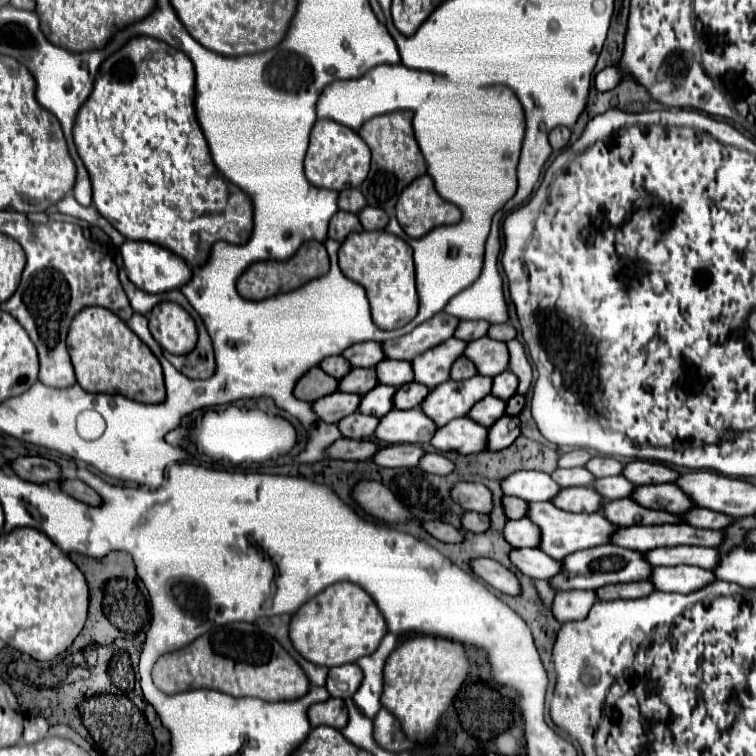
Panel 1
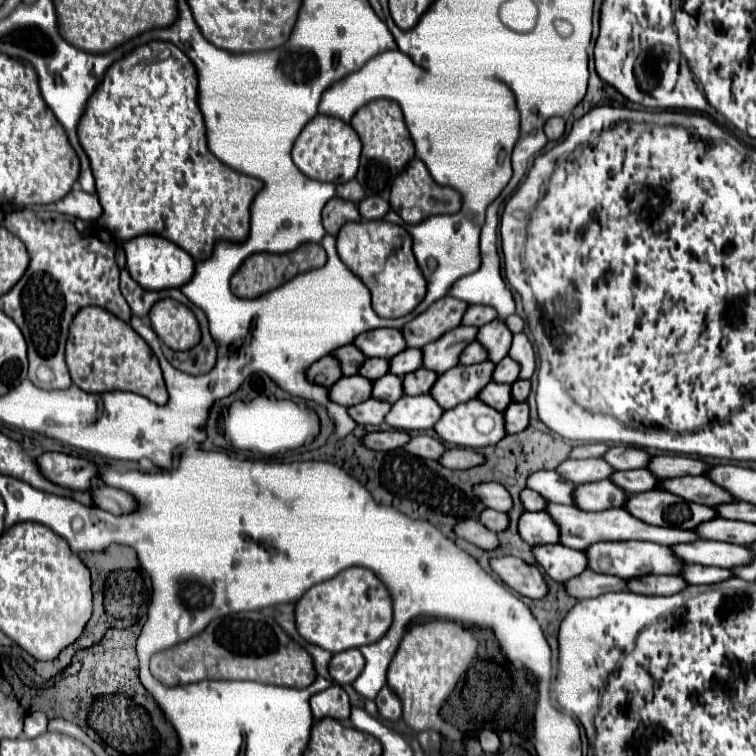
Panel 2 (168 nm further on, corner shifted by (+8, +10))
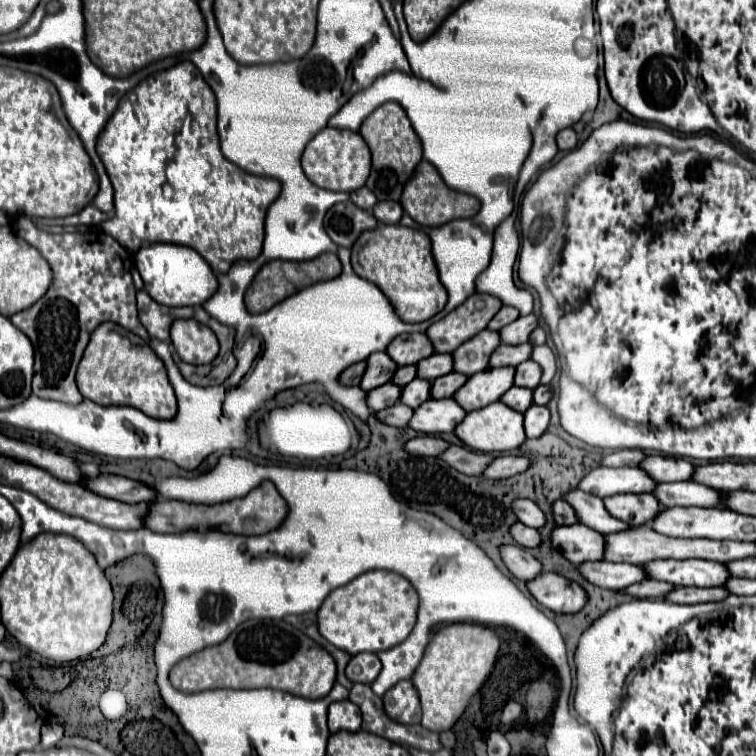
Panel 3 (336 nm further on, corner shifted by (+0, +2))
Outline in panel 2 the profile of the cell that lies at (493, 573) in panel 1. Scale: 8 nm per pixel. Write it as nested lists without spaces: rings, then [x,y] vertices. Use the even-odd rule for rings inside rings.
[[[497,557],[491,561],[491,567],[511,589],[529,599],[543,599],[549,593],[549,585],[541,571],[519,557]]]

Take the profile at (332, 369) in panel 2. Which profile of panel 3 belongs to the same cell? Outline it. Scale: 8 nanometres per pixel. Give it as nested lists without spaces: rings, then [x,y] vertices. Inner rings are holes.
[[[361,361],[361,363],[353,363],[353,365],[349,365],[349,367],[341,373],[339,383],[341,383],[341,385],[345,385],[345,387],[359,385],[363,371],[365,371],[365,361]]]

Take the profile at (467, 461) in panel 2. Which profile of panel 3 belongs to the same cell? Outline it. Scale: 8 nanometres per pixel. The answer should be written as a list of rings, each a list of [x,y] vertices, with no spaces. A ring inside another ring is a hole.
[[[497,455],[487,467],[483,477],[489,479],[505,479],[517,473],[523,473],[529,467],[527,457],[515,457],[515,455]]]

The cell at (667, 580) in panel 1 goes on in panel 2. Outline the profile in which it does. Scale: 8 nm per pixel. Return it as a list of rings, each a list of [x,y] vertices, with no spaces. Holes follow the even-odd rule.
[[[685,565],[685,581],[689,585],[701,585],[701,583],[721,583],[733,577],[731,569],[717,569],[717,567],[705,567],[705,565]]]

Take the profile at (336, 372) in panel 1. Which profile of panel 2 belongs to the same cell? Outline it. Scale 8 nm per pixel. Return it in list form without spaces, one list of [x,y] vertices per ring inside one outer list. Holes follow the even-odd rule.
[[[345,345],[337,351],[333,351],[333,355],[341,361],[341,369],[343,369],[343,375],[345,377],[351,377],[351,375],[357,375],[359,373],[359,367],[365,363],[365,355],[355,347],[355,345]]]

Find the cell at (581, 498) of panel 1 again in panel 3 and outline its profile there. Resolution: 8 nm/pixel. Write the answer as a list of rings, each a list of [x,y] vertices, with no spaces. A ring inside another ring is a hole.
[[[627,493],[617,497],[605,497],[603,505],[615,519],[627,525],[641,525],[653,521],[659,511],[659,501],[651,493]]]

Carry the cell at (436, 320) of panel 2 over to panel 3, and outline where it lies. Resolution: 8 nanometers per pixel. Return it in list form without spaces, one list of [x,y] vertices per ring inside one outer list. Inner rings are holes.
[[[471,295],[463,305],[453,309],[443,319],[435,321],[425,335],[429,337],[435,353],[453,353],[463,341],[483,331],[489,319],[501,309],[501,301],[493,295]]]

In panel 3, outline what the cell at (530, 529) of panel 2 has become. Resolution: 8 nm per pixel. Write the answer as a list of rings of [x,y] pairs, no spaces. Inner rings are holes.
[[[583,523],[553,527],[549,539],[551,547],[561,551],[563,557],[575,565],[583,561],[599,561],[603,557],[603,535]]]

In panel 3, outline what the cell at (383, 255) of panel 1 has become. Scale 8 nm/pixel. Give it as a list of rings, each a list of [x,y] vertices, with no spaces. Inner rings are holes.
[[[379,225],[377,229],[365,231],[351,249],[351,265],[359,277],[375,283],[383,291],[405,323],[427,321],[447,303],[447,291],[439,281],[431,255],[431,241],[423,231],[401,225]]]

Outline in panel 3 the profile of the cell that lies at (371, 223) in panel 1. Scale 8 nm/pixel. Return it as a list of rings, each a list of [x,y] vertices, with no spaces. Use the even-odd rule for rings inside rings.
[[[379,201],[373,207],[373,215],[377,217],[379,223],[399,223],[403,209],[401,209],[401,203],[397,201]]]

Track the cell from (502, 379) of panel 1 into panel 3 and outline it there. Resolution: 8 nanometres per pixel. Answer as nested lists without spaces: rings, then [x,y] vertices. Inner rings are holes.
[[[523,361],[521,365],[517,365],[517,373],[515,373],[517,387],[535,389],[539,385],[539,379],[541,379],[541,367],[535,361]]]

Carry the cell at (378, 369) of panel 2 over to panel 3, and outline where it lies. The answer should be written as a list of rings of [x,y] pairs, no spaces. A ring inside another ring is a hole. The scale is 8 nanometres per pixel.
[[[407,365],[407,367],[399,367],[397,369],[397,373],[393,375],[393,383],[395,385],[407,385],[409,381],[413,381],[415,379],[415,371],[417,371],[417,367],[415,365]]]

